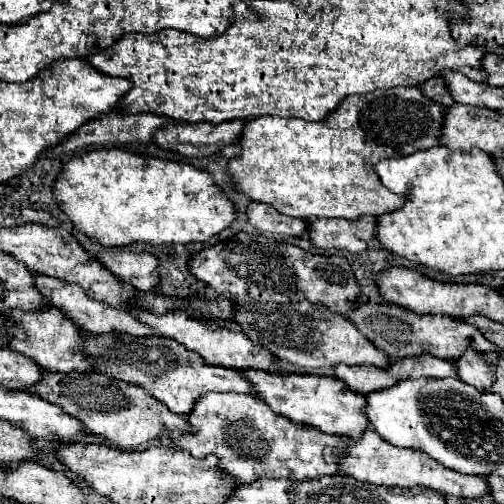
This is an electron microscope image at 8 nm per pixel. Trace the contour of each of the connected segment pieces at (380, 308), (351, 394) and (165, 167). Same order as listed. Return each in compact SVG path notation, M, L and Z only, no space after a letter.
M360 304L348 312L348 320L352 320L366 338L382 348L392 360L410 358L420 354L432 354L436 358L456 362L468 348L480 354L502 354L498 346L492 346L480 330L468 320L456 320L448 316L420 316L396 304Z
M248 370L242 372L252 386L256 388L256 394L276 412L286 418L290 418L296 424L308 424L314 426L326 434L334 436L348 436L352 440L360 440L364 430L370 426L368 418L364 416L364 404L366 396L360 392L350 390L342 380L328 378L328 376L316 376L316 374L268 374L262 370Z
M118 148L112 150L90 150L74 156L64 164L52 186L54 200L70 222L84 232L88 238L102 246L128 246L136 242L144 244L188 244L208 242L212 236L222 232L236 216L232 202L214 184L212 176L180 162L138 156Z

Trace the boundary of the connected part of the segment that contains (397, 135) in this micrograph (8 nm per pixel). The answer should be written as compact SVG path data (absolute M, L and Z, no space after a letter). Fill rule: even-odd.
M400 86L390 90L374 90L364 96L346 96L340 102L340 108L332 110L320 122L306 122L300 118L280 118L280 116L264 116L256 120L244 122L240 134L242 154L228 162L228 172L234 180L234 190L250 196L256 202L270 204L280 214L312 220L312 218L344 218L356 220L364 214L380 216L388 214L402 206L404 198L384 190L378 180L374 166L382 158L394 158L404 154L414 154L418 150L426 150L438 146L442 118L446 108L434 104L424 98L420 88L416 86Z

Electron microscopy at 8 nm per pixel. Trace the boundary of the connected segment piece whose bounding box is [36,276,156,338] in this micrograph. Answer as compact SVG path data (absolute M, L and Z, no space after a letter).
M36 276L36 286L38 290L42 292L42 296L52 302L58 310L62 310L64 314L68 314L76 326L88 334L130 334L130 336L136 336L136 338L144 338L144 336L154 336L156 330L150 328L148 324L140 322L136 316L132 316L126 308L112 308L104 302L98 302L94 300L92 296L88 296L84 292L82 286L76 286L76 284L68 284L68 282L62 282L62 280L56 280L56 278L50 278L50 276Z

